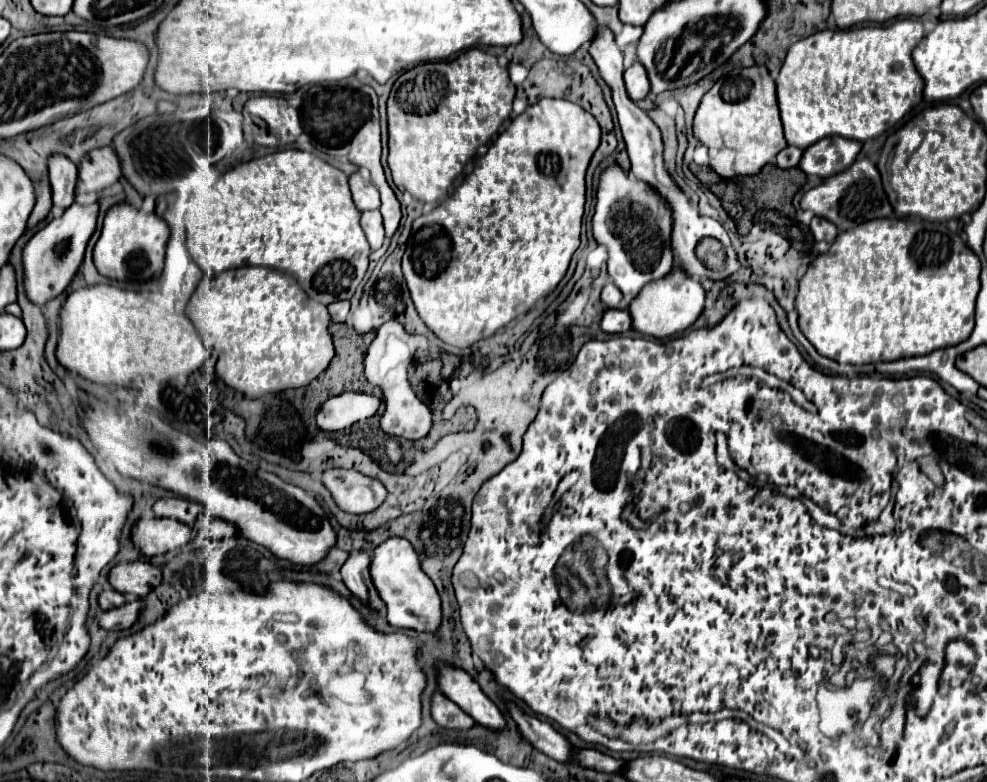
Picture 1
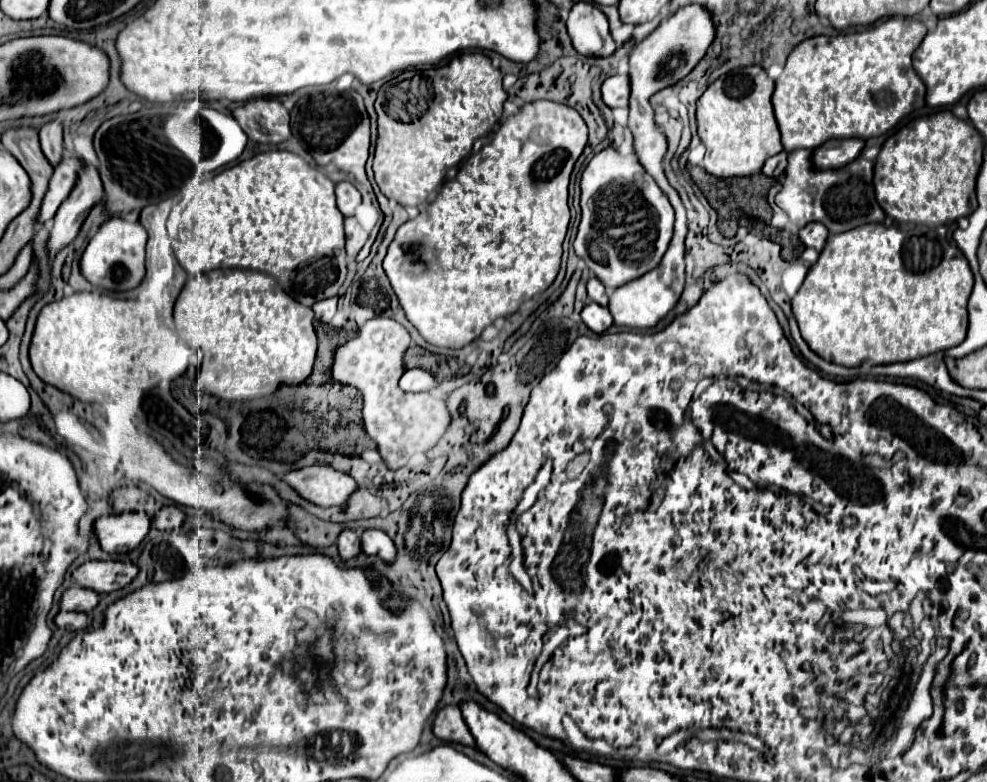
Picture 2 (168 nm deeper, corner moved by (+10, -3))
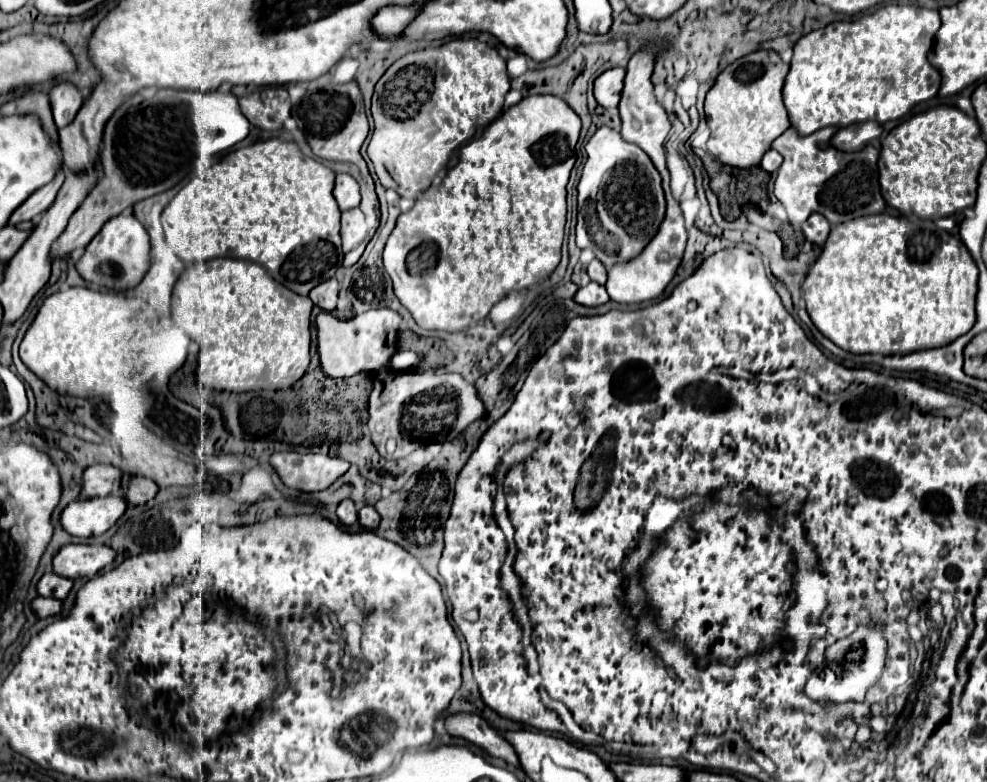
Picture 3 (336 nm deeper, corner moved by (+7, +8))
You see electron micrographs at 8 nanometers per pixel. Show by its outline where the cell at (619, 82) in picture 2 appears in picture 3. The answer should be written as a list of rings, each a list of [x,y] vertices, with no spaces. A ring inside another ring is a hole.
[[[615,67],[615,69],[607,69],[605,73],[601,73],[595,79],[595,99],[599,105],[611,109],[617,107],[621,101],[621,91],[623,91],[623,77],[625,77],[625,69],[623,67]]]

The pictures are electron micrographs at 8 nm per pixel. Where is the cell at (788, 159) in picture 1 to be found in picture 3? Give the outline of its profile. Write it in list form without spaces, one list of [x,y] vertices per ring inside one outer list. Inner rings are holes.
[[[769,149],[769,151],[765,153],[763,161],[761,161],[761,167],[763,167],[765,171],[773,173],[775,169],[779,169],[779,167],[781,167],[781,161],[783,161],[781,153],[779,153],[779,151],[775,151],[775,149]]]

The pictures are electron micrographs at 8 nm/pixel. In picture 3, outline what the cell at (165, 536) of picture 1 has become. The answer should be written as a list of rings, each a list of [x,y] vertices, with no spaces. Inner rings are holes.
[[[123,495],[81,499],[63,509],[61,525],[67,533],[77,537],[99,537],[107,533],[129,509],[129,503]]]

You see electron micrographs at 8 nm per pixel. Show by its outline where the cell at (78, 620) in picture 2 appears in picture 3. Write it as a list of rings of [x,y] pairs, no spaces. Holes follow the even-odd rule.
[[[37,597],[33,601],[33,609],[39,617],[53,617],[63,611],[63,603],[59,599],[47,599],[47,597]]]

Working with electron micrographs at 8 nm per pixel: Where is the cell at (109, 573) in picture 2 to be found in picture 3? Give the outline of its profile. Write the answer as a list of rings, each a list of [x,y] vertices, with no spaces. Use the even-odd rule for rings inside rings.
[[[65,545],[53,559],[53,571],[67,579],[95,577],[115,561],[115,551],[105,545]]]

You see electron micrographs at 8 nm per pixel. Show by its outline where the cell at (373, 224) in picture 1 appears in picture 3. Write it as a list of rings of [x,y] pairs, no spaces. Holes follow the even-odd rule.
[[[349,209],[341,213],[341,239],[343,239],[343,251],[351,251],[357,247],[367,235],[365,217],[361,209]]]

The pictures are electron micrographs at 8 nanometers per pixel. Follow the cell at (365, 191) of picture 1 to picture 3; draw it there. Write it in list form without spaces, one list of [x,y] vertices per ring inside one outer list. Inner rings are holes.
[[[347,173],[337,175],[333,195],[335,195],[335,199],[337,199],[337,203],[339,203],[339,209],[341,209],[341,211],[353,209],[353,207],[357,207],[357,205],[359,205],[359,201],[361,201],[359,185],[357,185],[357,181],[355,181],[351,175],[347,175]]]

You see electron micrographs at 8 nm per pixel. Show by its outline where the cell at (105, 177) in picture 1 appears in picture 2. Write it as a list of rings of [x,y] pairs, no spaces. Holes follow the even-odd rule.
[[[64,154],[60,164],[54,168],[54,174],[50,178],[46,196],[42,198],[42,208],[38,210],[38,224],[44,224],[46,220],[54,218],[58,206],[68,198],[70,190],[76,184],[76,176],[78,176],[80,164],[82,162],[78,162],[76,156]]]

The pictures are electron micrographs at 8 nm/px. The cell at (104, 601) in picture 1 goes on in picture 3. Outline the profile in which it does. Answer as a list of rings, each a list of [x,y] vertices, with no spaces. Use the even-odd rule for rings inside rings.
[[[47,573],[41,577],[39,585],[37,585],[37,591],[41,597],[53,597],[53,599],[67,599],[69,591],[73,587],[73,581],[71,579],[65,579],[57,573]]]

